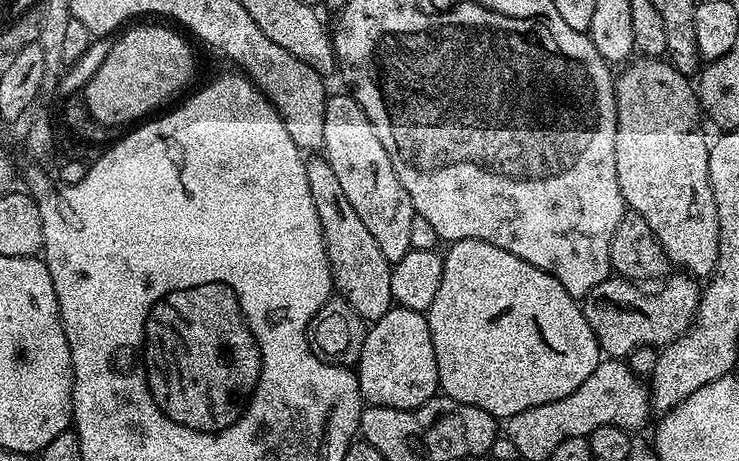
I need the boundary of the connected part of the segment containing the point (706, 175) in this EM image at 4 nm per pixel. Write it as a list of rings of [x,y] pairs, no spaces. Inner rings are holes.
[[[640,58],[637,61],[637,64],[629,63],[623,69],[625,72],[621,76],[619,73],[615,81],[618,186],[622,190],[625,205],[646,218],[650,230],[654,230],[654,238],[658,238],[669,261],[693,278],[707,278],[718,262],[720,231],[714,190],[710,190],[710,140],[704,137],[704,128],[700,125],[702,109],[698,92],[693,81],[683,76],[671,62],[660,58]]]

